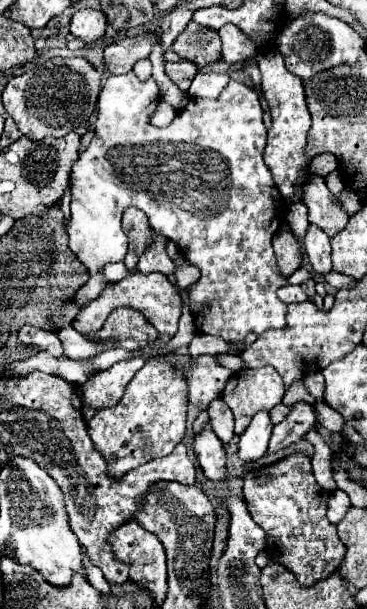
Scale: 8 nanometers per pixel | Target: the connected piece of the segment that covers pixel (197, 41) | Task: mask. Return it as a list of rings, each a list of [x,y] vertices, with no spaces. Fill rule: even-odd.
[[[189,22],[187,28],[177,36],[171,50],[179,54],[181,60],[193,62],[199,68],[221,62],[221,40],[219,34],[211,28],[199,26],[197,22]]]

